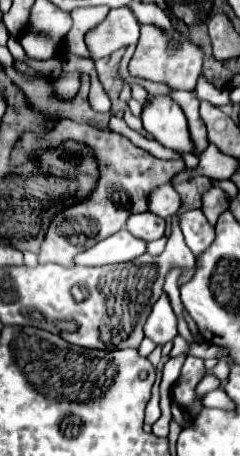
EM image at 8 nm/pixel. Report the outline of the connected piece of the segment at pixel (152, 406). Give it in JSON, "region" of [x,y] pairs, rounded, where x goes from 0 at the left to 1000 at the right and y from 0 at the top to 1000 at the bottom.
{"region":[[[654,814],[654,836],[638,844],[638,866],[613,884],[613,901],[604,901],[604,928],[638,932],[663,914],[671,914],[671,897],[663,897],[663,844],[671,844],[671,814]]]}

